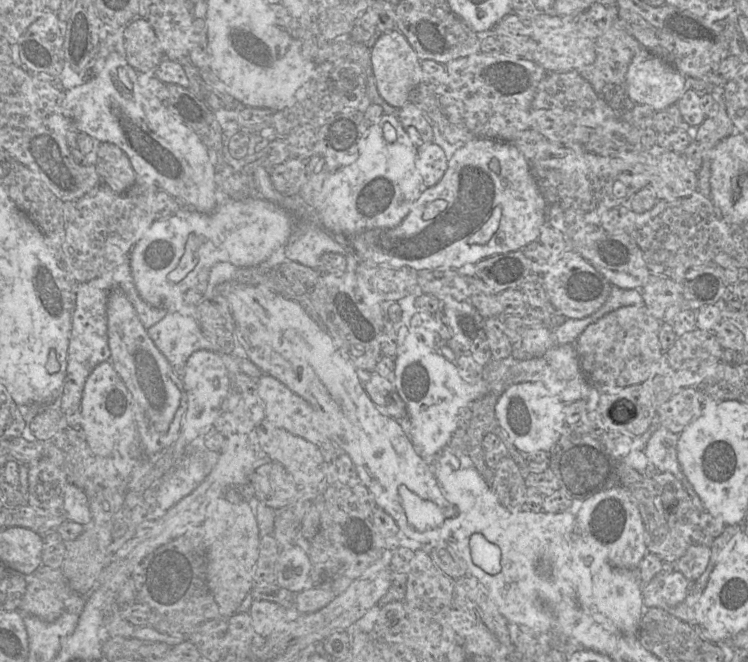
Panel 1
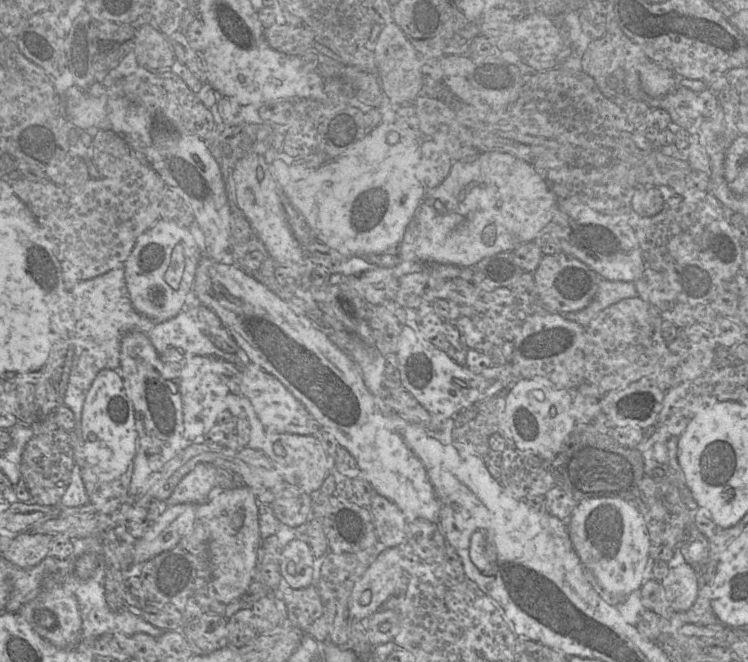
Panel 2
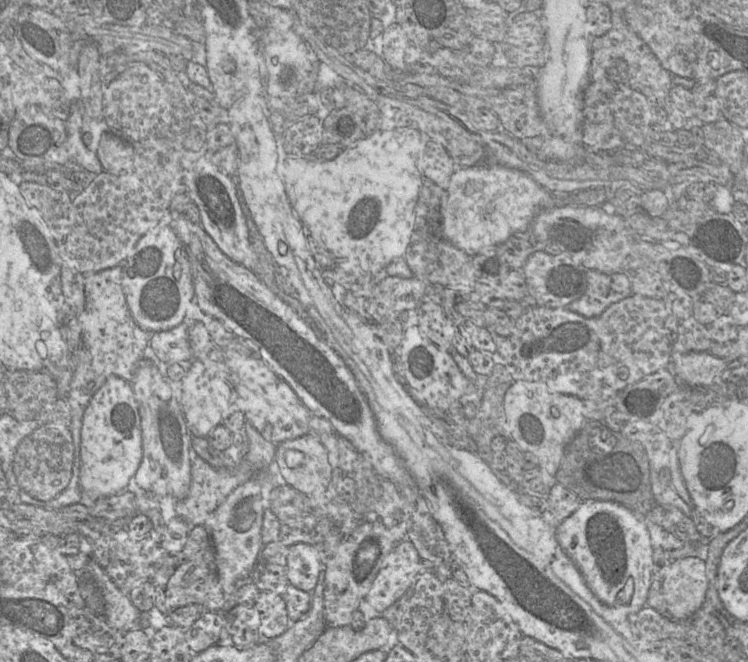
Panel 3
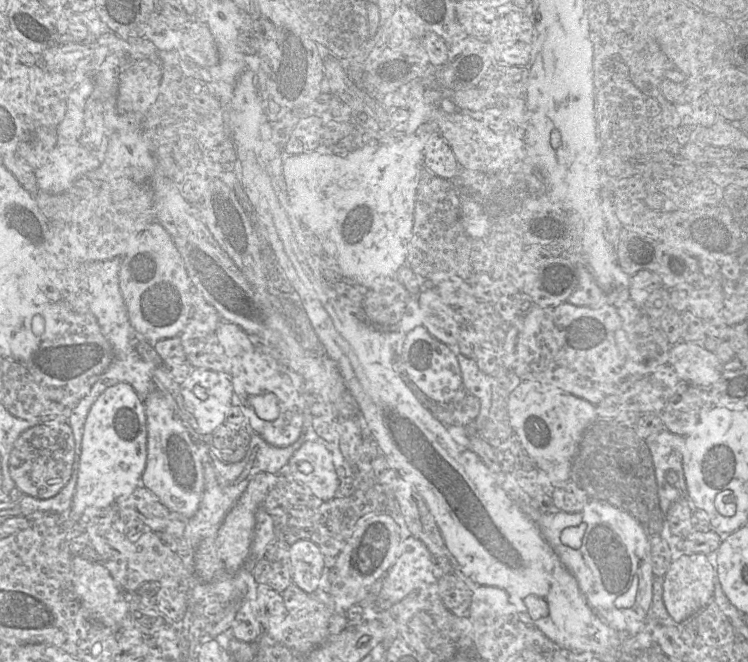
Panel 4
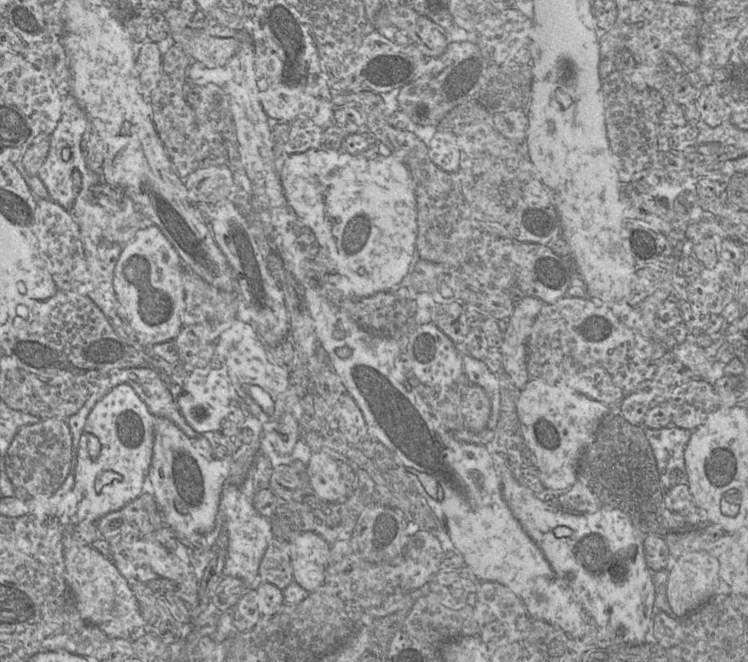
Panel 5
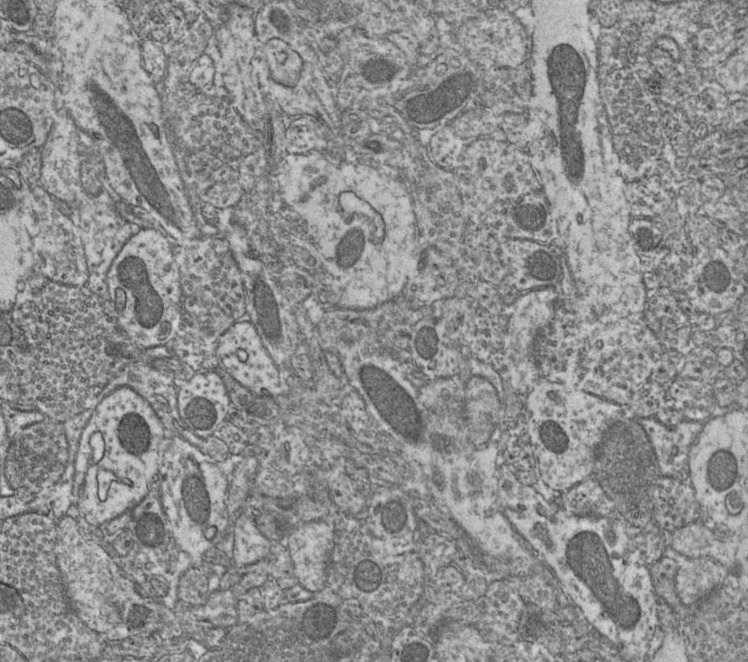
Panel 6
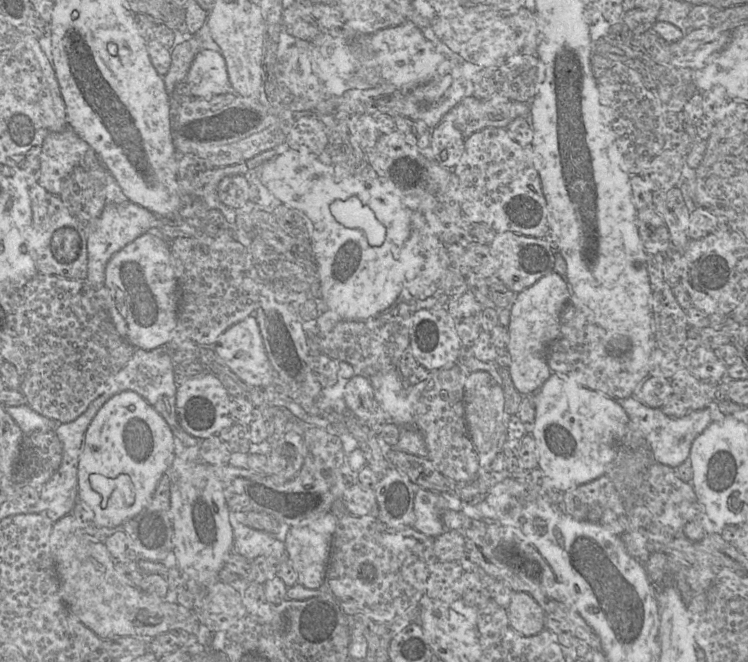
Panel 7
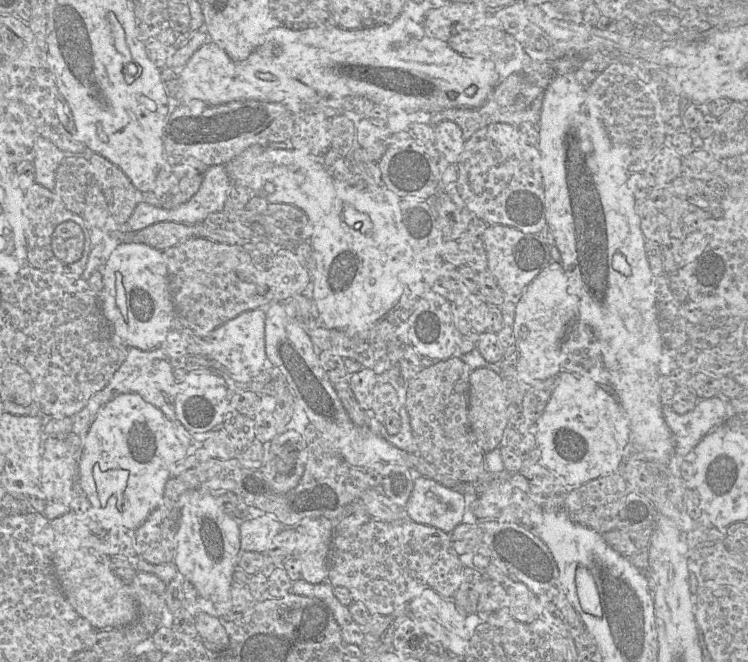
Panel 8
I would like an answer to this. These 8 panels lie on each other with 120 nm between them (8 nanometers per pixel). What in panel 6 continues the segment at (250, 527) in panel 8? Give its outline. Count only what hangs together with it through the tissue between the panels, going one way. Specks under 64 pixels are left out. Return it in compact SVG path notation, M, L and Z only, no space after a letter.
M239 513L233 522L233 531L233 566L246 566L268 557L272 541L258 530L254 519Z

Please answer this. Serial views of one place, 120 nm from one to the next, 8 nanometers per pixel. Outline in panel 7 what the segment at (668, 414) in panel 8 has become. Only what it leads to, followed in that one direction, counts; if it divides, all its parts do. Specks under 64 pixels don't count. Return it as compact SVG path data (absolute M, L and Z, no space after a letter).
M634 397L620 399L618 403L647 441L653 460L671 468L676 468L688 460L692 442L712 422L709 407L690 411L682 418L671 418L666 416L660 408L648 407Z

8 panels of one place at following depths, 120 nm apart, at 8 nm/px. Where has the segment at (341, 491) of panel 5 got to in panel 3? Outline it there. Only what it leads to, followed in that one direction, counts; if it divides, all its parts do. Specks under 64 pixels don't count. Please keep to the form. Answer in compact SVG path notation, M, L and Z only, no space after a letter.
M313 434L279 443L274 461L287 485L300 493L319 496L326 492L333 469L326 448Z

